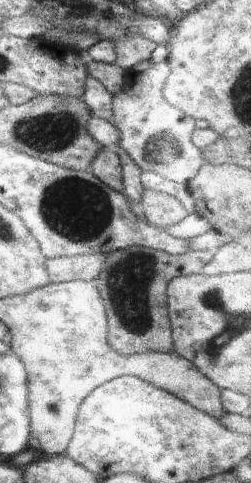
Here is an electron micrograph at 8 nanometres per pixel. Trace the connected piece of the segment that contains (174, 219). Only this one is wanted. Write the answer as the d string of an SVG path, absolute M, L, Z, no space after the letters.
M147 189L141 193L141 205L153 225L173 225L180 223L188 215L185 207L175 197Z

